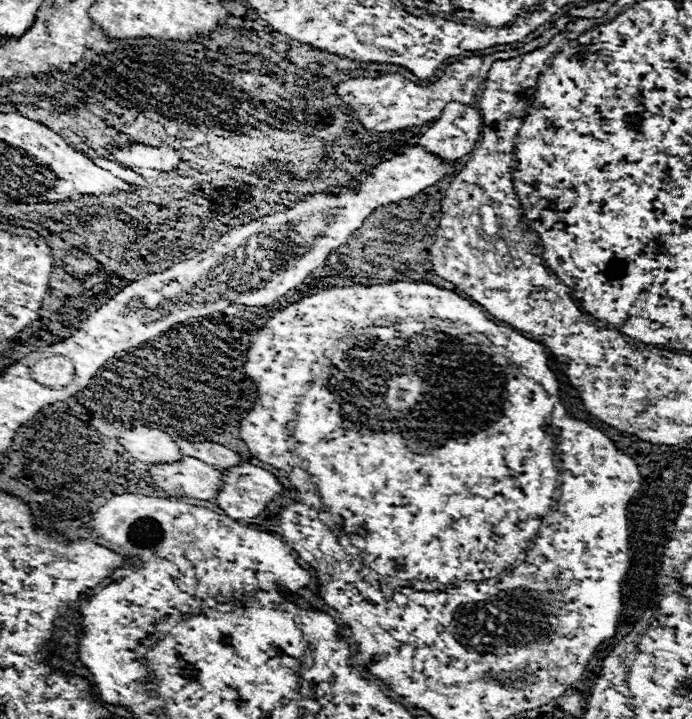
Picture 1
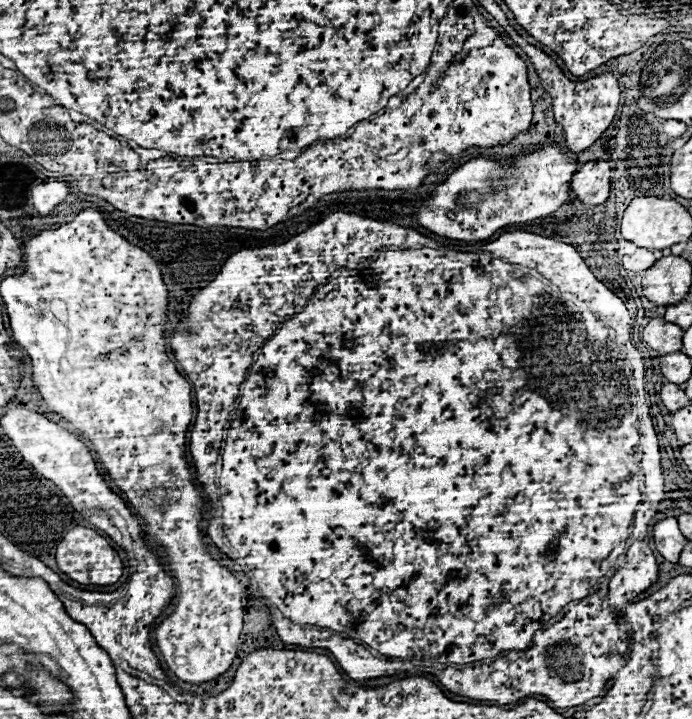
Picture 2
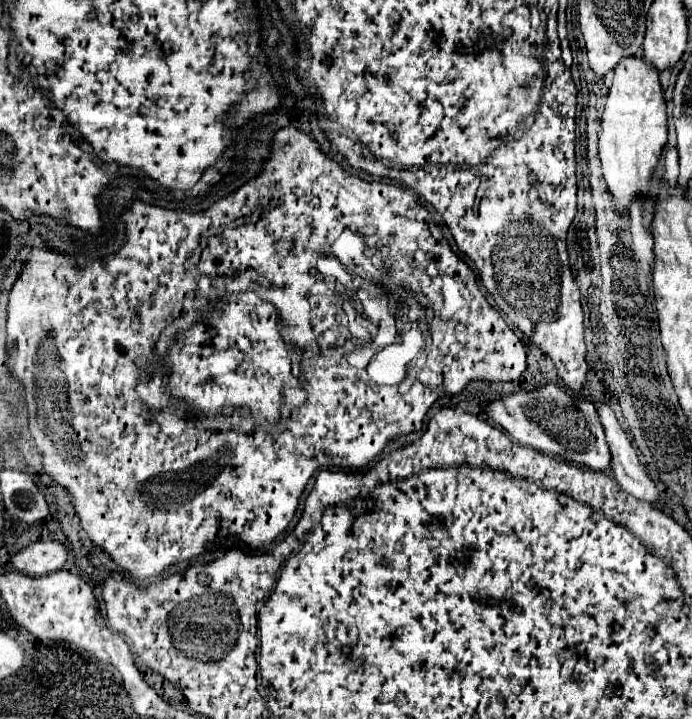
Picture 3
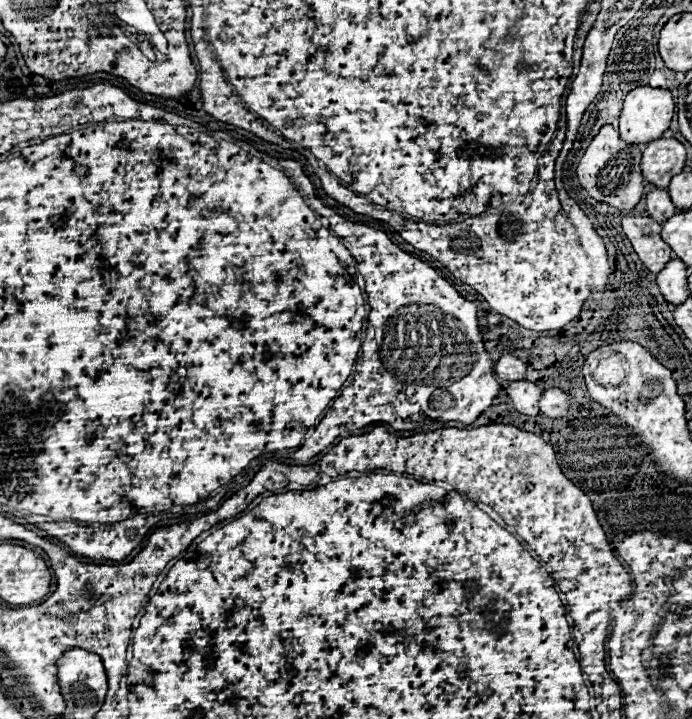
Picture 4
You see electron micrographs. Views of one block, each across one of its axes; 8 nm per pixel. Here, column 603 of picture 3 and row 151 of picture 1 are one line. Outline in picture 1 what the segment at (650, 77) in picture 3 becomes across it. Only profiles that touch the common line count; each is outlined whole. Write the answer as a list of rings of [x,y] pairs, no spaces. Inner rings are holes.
[[[132,144],[130,148],[116,148],[116,160],[132,168],[154,168],[154,170],[174,170],[178,166],[178,156],[170,148],[152,148]]]

